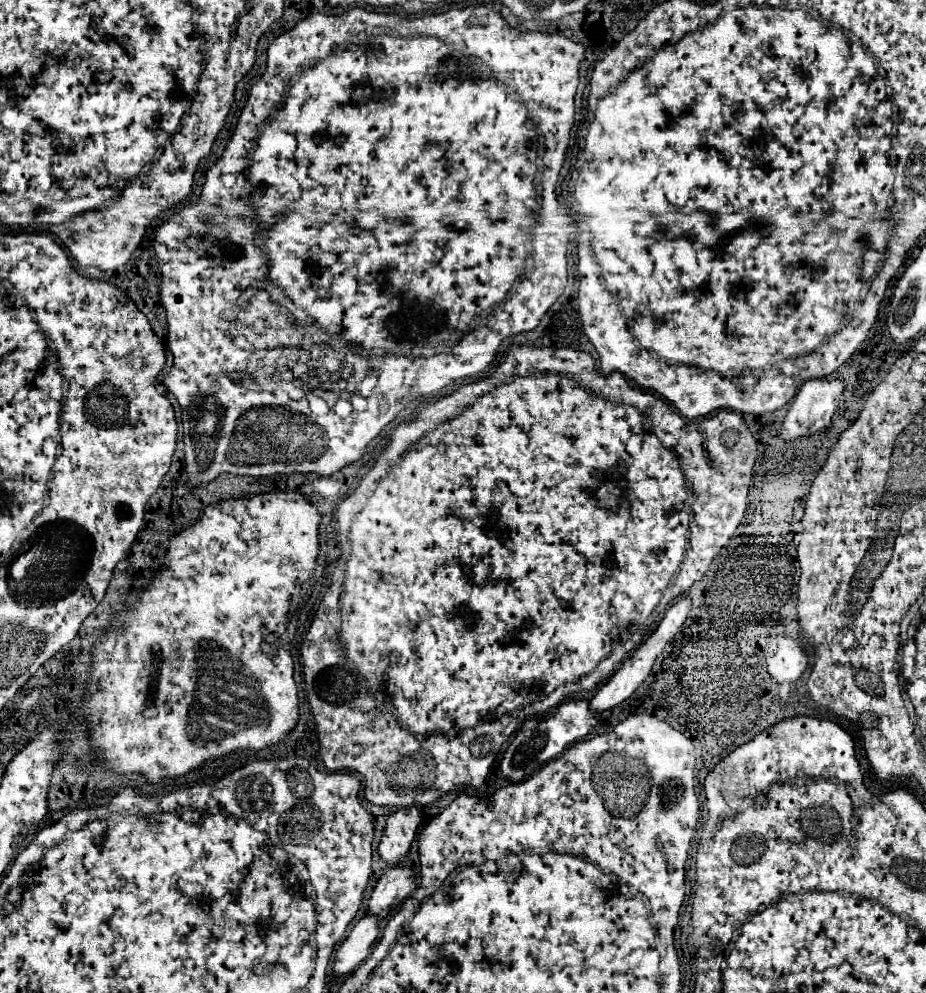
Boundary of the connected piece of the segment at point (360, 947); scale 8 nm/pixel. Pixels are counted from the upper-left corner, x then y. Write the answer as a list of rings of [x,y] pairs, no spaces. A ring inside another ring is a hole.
[[[363,917],[355,923],[351,933],[339,945],[333,961],[333,977],[343,977],[355,971],[373,949],[379,935],[379,923],[375,917]]]

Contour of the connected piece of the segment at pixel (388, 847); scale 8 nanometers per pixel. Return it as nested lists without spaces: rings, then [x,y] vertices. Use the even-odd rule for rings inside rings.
[[[417,807],[399,809],[397,813],[393,813],[387,819],[383,839],[377,849],[381,859],[391,867],[403,863],[409,855],[409,849],[419,825],[421,825],[421,813],[417,811]]]

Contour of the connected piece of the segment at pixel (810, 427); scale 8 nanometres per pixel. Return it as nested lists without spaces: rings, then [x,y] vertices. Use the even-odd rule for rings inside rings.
[[[813,379],[805,381],[795,395],[787,417],[781,425],[781,439],[791,443],[799,437],[809,437],[831,423],[831,417],[839,405],[843,393],[843,381],[837,379]]]

